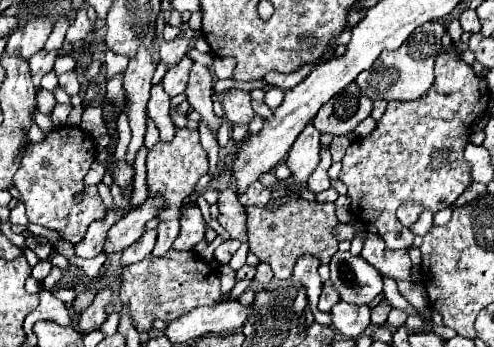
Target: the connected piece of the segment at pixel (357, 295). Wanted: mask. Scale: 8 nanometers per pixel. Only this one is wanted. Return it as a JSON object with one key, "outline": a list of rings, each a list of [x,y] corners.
{"outline":[[[337,252],[329,268],[335,290],[339,292],[341,300],[349,304],[371,304],[371,300],[383,290],[381,274],[361,256]]]}

